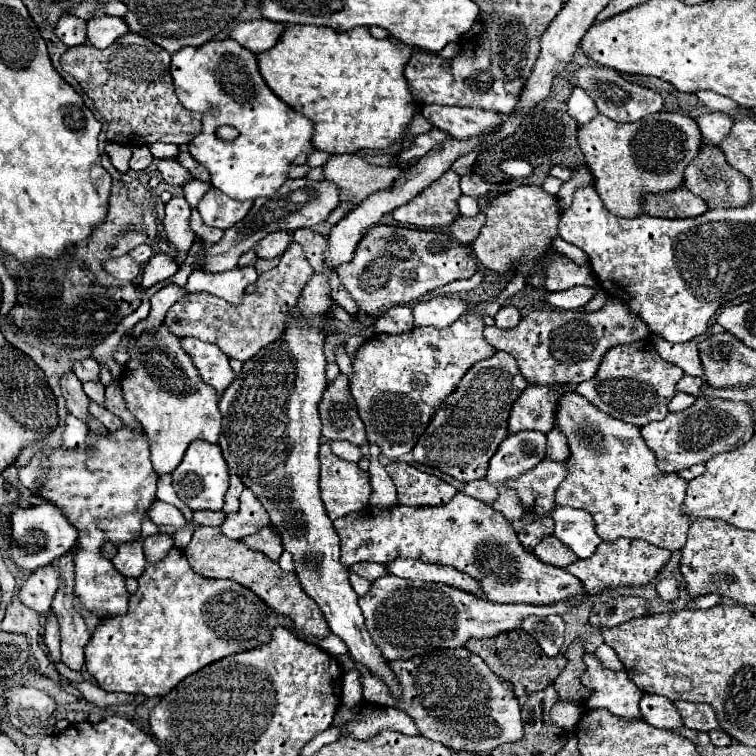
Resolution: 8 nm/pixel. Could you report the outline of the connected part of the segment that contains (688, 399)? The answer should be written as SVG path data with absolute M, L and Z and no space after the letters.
M676 392L676 396L670 400L670 406L668 406L668 410L670 412L680 412L680 410L686 410L688 406L692 406L694 404L694 396L690 396L690 394L682 394L682 392Z

